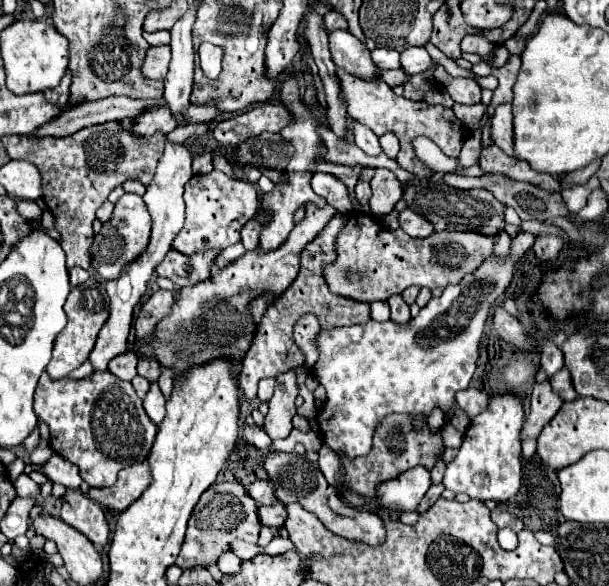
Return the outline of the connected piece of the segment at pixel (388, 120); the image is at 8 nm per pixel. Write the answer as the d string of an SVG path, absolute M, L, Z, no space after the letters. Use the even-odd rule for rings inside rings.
M340 69L336 71L336 75L338 75L340 85L342 85L342 95L348 103L348 115L354 121L370 127L378 137L384 131L394 131L398 135L400 153L398 153L396 161L402 169L414 173L420 179L430 175L426 171L426 167L418 161L418 157L414 155L414 149L412 149L412 139L418 137L418 135L424 135L424 137L432 139L450 157L456 157L456 153L460 153L462 143L468 137L468 131L460 123L460 119L454 115L452 109L442 107L442 105L428 105L426 101L412 101L412 99L406 99L406 97L398 97L398 95L394 95L392 87L386 85L384 81L364 83L364 81L356 79L354 75L348 75L346 71L340 71Z

